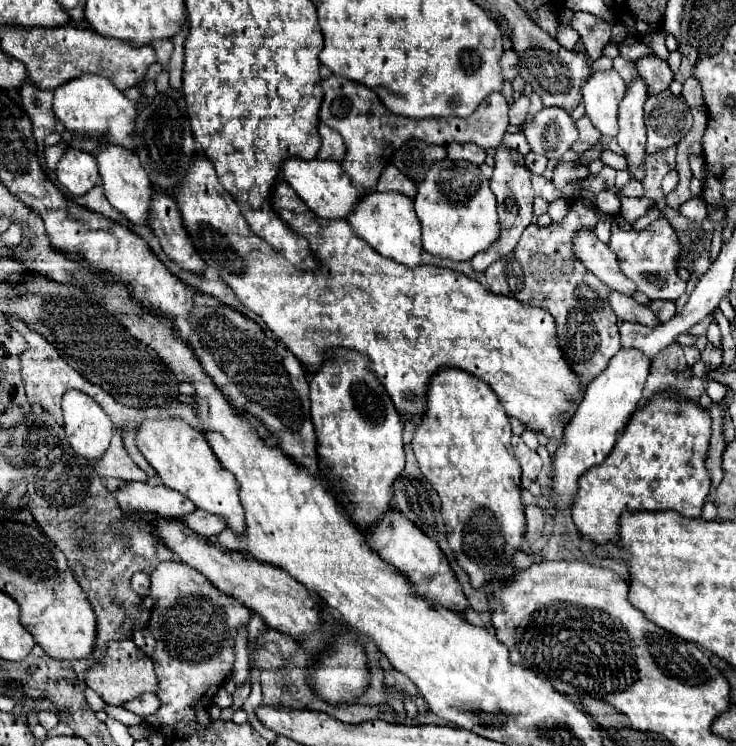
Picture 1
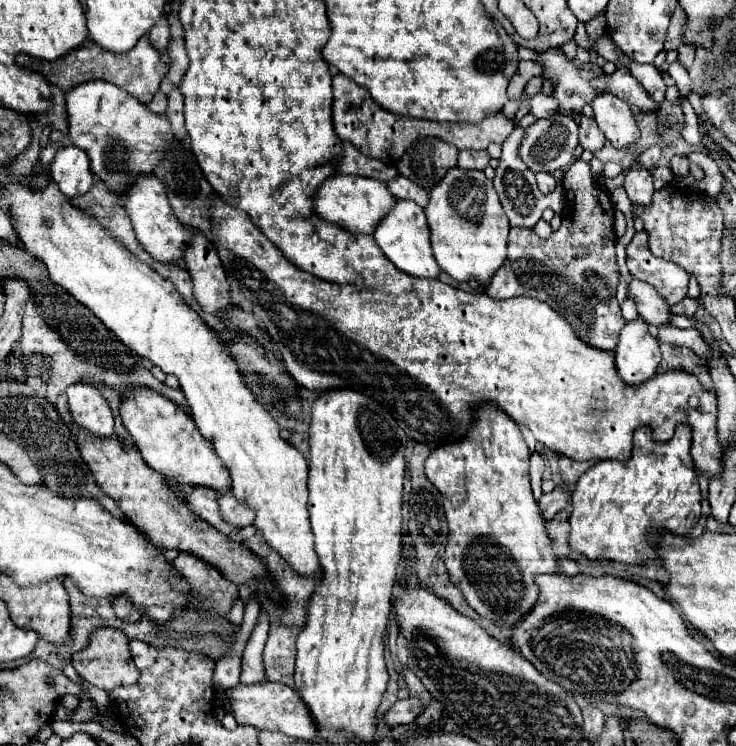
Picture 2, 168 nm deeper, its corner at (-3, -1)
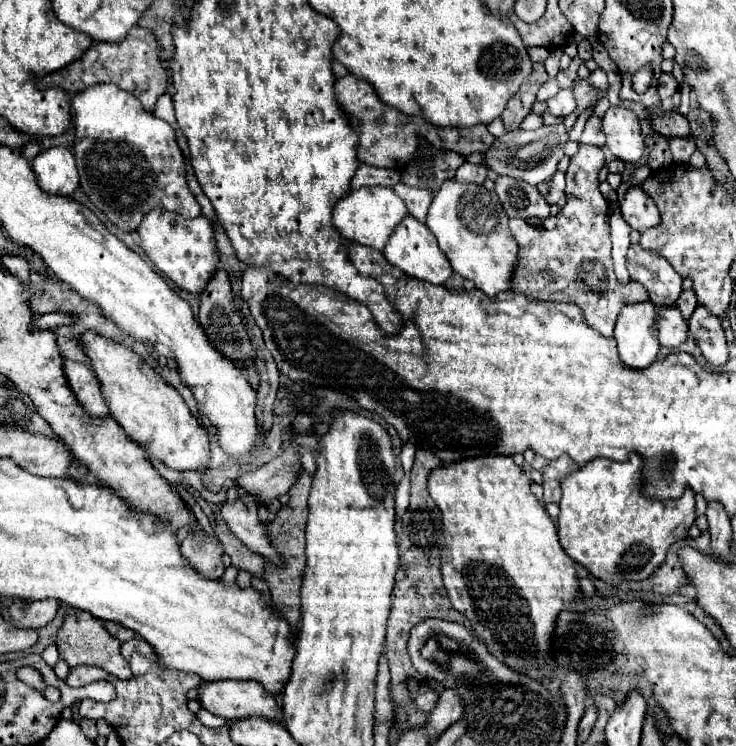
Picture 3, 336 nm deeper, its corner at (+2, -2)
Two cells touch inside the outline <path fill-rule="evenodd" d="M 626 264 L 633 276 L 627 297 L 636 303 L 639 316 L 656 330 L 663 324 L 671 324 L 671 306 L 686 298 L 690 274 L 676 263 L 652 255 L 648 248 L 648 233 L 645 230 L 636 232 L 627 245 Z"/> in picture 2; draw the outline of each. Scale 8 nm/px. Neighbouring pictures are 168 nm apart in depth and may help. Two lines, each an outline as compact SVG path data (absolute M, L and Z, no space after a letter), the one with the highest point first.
M645 230L636 232L627 245L626 264L634 279L655 287L669 306L686 298L690 274L676 263L652 255Z
M634 278L629 285L627 297L636 303L639 316L644 318L649 326L658 330L663 324L671 324L671 317L673 317L671 306L665 303L655 287Z

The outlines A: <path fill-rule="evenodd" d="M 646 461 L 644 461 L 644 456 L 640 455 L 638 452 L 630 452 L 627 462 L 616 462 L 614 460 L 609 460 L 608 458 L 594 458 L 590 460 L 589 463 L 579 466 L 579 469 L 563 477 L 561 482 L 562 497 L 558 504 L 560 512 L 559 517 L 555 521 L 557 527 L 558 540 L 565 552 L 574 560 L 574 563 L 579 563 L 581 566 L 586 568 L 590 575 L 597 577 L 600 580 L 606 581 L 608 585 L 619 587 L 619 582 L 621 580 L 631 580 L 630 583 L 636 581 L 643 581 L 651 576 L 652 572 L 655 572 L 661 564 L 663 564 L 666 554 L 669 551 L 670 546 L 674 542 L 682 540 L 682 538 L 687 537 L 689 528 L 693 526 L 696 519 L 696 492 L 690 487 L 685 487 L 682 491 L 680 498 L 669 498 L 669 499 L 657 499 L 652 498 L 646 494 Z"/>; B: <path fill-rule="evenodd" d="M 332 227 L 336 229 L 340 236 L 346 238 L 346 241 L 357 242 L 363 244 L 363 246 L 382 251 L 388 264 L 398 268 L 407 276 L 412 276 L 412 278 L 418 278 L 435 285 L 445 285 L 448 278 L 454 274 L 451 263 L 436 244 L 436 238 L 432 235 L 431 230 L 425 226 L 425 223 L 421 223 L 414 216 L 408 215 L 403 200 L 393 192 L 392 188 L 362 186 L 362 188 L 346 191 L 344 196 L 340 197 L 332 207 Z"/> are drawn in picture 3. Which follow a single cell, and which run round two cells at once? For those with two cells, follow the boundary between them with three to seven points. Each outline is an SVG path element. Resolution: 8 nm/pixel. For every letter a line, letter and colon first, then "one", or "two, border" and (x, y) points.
A: one
B: two, border (407, 215), (387, 237), (382, 251)

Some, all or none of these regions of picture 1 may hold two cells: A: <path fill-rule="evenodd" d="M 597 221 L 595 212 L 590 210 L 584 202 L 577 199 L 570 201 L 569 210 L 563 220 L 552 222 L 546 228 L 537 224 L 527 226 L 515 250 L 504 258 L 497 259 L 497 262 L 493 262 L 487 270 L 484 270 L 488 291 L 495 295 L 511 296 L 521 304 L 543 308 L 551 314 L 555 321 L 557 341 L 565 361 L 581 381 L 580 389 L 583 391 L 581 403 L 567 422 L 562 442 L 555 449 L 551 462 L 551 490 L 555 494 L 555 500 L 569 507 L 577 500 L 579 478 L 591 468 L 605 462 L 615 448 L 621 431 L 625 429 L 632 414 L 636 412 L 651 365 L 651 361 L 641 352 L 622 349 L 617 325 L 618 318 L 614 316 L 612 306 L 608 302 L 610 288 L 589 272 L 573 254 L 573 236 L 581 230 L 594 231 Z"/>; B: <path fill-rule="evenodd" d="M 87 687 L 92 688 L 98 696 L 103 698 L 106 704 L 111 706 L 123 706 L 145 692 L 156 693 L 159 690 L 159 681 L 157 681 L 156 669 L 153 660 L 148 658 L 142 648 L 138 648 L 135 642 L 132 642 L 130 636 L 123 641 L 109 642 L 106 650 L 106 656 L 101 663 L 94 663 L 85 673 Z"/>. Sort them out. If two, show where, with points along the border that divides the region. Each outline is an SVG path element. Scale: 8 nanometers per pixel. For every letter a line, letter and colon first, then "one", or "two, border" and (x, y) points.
A: two, border (622, 349), (608, 361), (608, 364), (585, 387), (584, 391)
B: one

